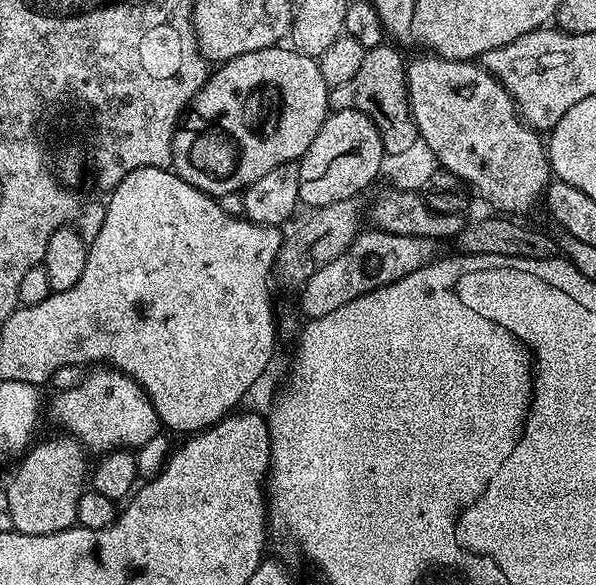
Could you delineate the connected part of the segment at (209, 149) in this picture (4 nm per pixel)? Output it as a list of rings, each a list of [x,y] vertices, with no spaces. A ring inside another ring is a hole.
[[[291,46],[263,48],[257,52],[235,56],[232,60],[223,61],[217,68],[220,69],[217,72],[215,69],[209,75],[208,80],[202,86],[202,90],[198,90],[198,94],[183,113],[172,139],[171,167],[177,176],[181,176],[183,180],[190,182],[190,186],[202,190],[207,196],[225,198],[224,196],[230,195],[231,192],[243,193],[245,188],[250,187],[254,182],[258,182],[258,178],[262,178],[262,174],[270,174],[270,170],[274,170],[279,164],[290,164],[299,161],[300,157],[306,154],[306,150],[310,150],[310,142],[314,142],[314,138],[318,138],[318,130],[322,130],[322,122],[330,114],[328,106],[330,89],[326,78],[322,78],[319,59],[313,59],[306,53],[300,53]]]

